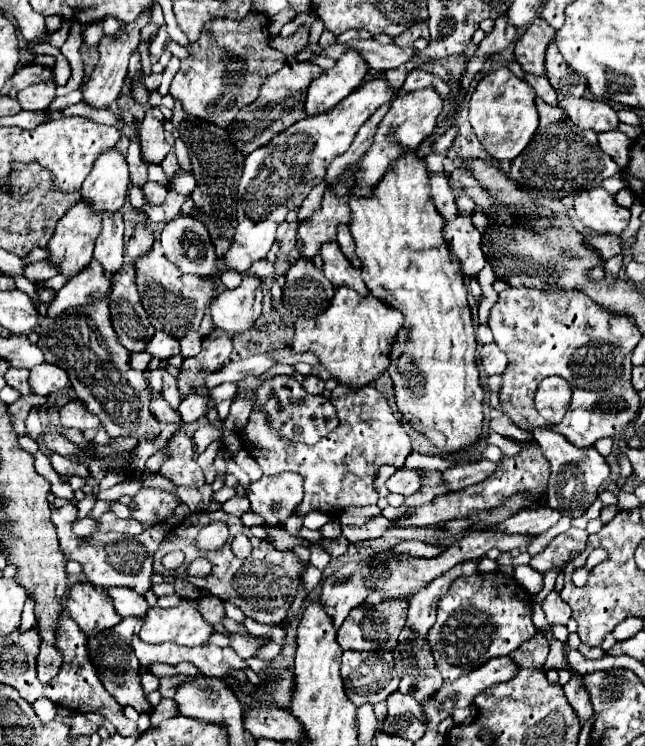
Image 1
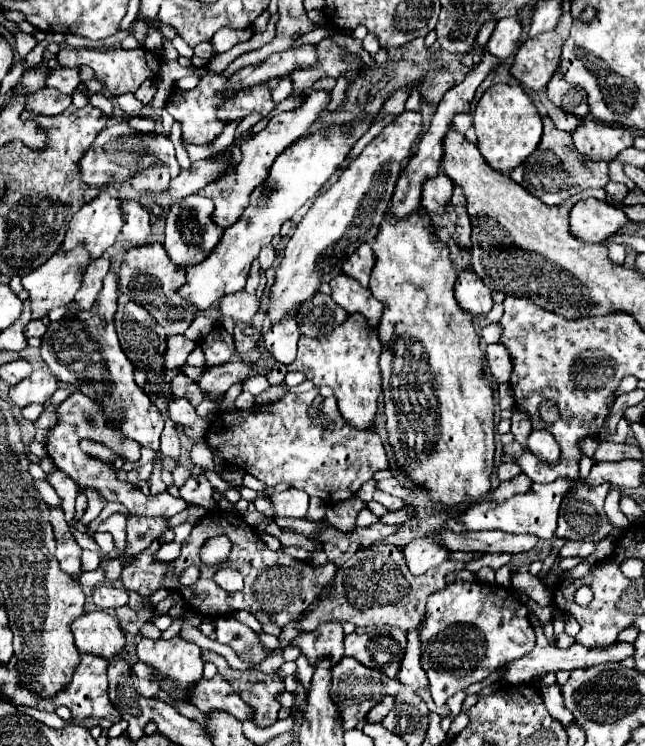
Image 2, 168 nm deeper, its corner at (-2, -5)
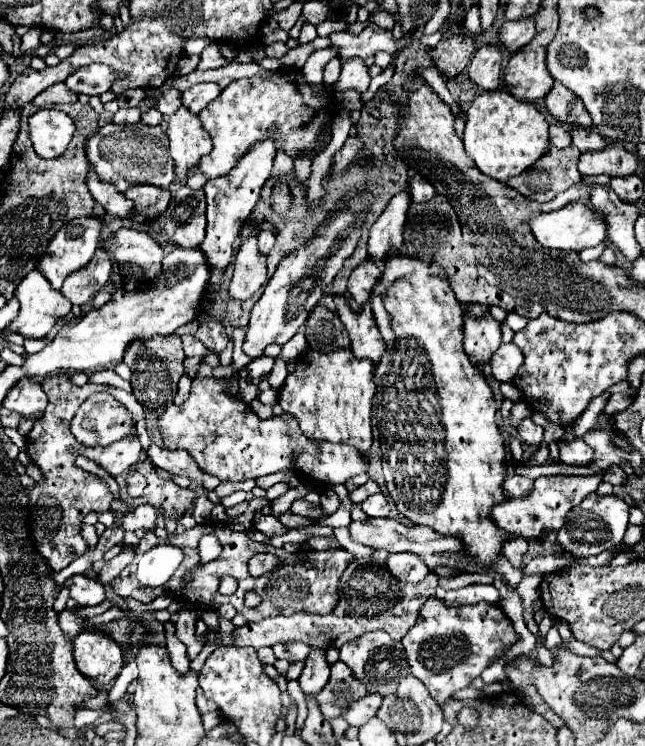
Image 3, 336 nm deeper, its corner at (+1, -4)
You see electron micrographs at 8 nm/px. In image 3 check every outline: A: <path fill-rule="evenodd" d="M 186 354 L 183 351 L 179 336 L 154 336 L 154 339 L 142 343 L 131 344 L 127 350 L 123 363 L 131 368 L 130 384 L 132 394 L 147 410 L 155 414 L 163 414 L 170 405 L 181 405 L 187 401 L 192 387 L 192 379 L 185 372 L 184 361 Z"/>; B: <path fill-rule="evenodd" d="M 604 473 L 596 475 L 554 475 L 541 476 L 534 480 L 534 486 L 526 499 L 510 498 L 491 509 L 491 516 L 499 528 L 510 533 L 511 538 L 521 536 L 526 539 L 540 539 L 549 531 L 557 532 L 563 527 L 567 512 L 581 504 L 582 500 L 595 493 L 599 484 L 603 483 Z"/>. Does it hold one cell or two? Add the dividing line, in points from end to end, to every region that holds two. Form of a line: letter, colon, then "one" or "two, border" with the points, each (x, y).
A: two, border (183, 374), (177, 383), (176, 392), (172, 400), (174, 404)
B: one

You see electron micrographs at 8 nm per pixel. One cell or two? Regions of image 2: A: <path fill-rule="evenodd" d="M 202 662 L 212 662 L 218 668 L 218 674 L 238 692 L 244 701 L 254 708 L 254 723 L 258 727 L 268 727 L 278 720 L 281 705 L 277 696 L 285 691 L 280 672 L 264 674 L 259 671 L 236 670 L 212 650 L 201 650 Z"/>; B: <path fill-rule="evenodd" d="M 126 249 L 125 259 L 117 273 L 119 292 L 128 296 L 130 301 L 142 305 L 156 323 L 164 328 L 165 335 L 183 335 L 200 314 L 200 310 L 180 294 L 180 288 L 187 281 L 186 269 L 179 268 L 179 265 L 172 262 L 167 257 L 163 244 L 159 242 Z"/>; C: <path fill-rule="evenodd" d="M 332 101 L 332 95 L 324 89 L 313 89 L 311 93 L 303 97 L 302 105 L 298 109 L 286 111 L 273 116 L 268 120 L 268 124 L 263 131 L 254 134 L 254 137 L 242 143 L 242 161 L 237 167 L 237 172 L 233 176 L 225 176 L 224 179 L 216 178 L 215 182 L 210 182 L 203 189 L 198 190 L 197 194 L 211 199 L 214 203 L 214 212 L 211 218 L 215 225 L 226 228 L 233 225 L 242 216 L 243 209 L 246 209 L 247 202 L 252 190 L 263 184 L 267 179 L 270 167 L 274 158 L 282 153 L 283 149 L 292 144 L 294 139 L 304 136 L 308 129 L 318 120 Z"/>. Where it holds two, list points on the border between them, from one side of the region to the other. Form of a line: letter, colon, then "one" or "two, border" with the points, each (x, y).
A: one
B: one
C: one

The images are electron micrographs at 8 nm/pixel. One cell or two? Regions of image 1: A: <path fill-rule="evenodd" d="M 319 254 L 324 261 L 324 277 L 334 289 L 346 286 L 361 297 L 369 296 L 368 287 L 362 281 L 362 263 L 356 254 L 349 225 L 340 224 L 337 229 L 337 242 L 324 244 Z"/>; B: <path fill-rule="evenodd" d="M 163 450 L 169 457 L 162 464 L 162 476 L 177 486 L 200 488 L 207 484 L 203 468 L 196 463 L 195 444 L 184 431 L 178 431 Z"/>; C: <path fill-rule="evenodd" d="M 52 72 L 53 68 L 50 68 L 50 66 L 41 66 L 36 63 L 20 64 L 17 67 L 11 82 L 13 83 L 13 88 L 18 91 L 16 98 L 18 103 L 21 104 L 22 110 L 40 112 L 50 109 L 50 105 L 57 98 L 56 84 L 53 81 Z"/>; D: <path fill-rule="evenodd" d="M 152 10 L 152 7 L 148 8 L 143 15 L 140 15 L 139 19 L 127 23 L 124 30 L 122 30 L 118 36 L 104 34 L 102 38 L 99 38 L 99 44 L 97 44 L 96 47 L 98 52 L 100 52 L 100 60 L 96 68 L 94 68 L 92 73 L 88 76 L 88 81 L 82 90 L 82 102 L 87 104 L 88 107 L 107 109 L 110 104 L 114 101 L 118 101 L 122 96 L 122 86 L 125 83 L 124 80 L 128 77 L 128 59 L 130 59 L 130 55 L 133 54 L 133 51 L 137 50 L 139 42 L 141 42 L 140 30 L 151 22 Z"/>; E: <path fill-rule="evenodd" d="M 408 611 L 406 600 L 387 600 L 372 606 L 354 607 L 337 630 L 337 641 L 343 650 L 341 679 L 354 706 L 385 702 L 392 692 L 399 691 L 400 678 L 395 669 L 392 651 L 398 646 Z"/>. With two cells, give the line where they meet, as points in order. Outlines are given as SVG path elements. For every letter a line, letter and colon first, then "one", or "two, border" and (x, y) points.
A: two, border (337, 242), (341, 253), (354, 266), (360, 269)
B: one
C: two, border (52, 80), (47, 79), (32, 83), (18, 91)
D: one
E: two, border (343, 651), (348, 649), (384, 649), (391, 652)

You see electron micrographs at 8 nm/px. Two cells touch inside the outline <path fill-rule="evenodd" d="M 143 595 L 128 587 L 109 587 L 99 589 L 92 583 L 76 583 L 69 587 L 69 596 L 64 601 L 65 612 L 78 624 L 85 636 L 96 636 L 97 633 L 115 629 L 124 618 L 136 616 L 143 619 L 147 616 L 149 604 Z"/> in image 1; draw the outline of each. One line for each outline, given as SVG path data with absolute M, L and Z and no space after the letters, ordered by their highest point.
M76 583L69 587L69 596L64 601L65 612L78 624L85 636L115 629L123 619L114 610L104 589L92 583Z
M109 587L104 589L109 600L112 600L114 610L121 618L136 616L143 619L147 616L149 604L143 595L128 587Z

